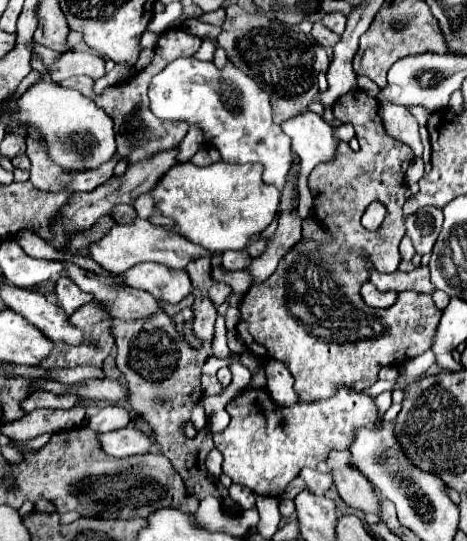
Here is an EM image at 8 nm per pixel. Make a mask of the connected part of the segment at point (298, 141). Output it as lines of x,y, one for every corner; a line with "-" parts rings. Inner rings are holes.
304,111
302,115
288,119
286,123
282,123
282,131
292,139
292,151
300,157
300,179
298,179
298,189
300,189
300,201
298,201
298,215
302,215
302,219
312,215
312,195
306,187
306,179
308,173
318,165
318,163
326,163
334,159
334,153
338,149
338,139
334,137
334,129
316,113
312,111

